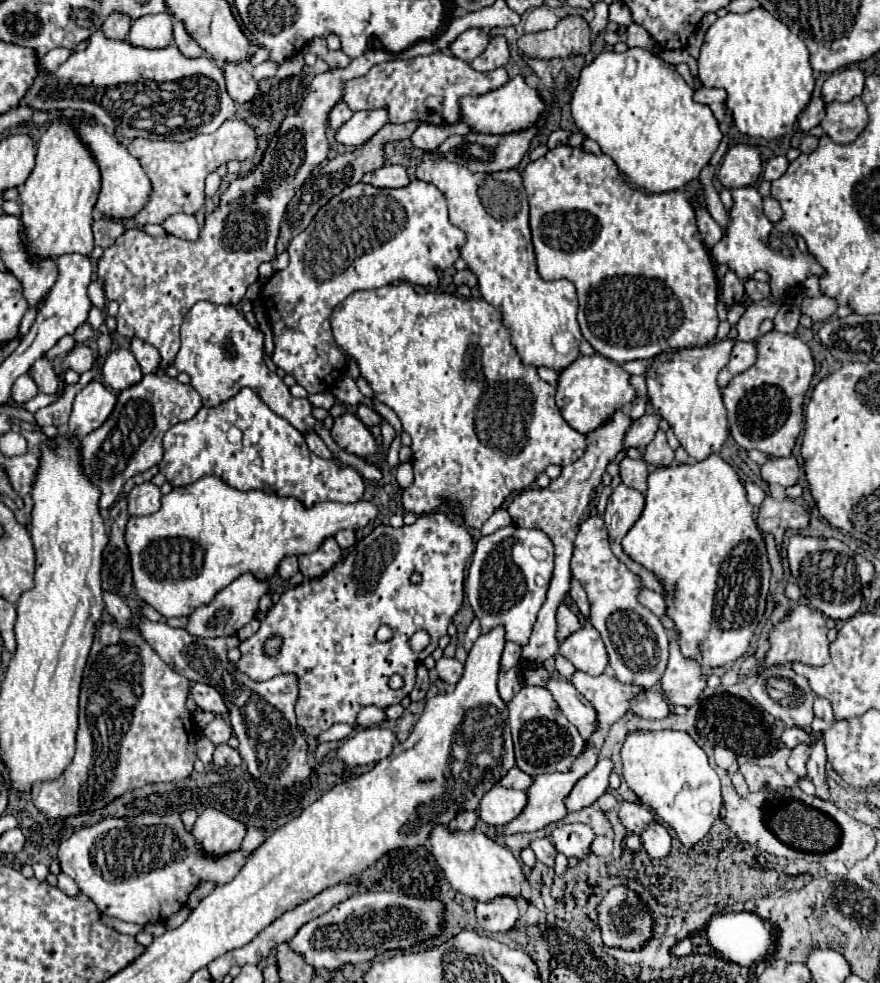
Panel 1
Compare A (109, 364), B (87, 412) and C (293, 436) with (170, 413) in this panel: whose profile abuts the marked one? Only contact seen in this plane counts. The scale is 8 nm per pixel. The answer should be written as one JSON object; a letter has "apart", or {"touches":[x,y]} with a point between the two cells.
{"A":{"touches":[132,385]},"B":{"touches":[103,422]},"C":{"touches":[169,428]}}

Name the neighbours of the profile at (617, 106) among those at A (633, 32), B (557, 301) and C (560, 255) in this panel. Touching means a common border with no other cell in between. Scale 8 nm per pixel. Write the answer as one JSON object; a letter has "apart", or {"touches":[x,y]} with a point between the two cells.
{"A":{"touches":[642,48]},"B":"apart","C":{"touches":[634,183]}}

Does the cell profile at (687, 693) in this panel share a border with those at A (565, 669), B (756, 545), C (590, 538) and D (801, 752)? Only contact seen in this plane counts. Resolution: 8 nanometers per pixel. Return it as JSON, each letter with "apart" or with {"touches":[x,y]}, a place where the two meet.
{"A":"apart","B":{"touches":[685,654]},"C":{"touches":[667,658]},"D":"apart"}

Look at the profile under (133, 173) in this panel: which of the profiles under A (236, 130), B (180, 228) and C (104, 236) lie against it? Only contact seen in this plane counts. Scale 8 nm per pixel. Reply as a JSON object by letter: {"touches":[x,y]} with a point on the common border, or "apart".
{"A":{"touches":[146,176]},"B":"apart","C":{"touches":[112,218]}}

